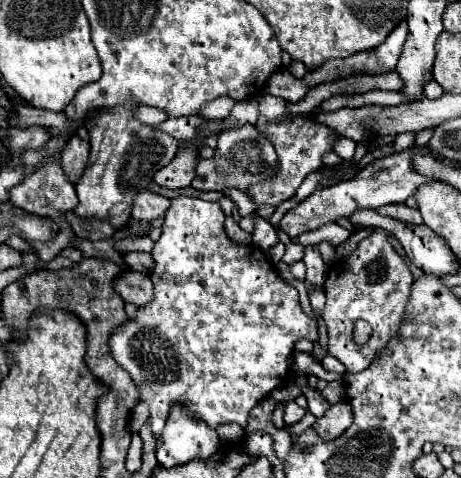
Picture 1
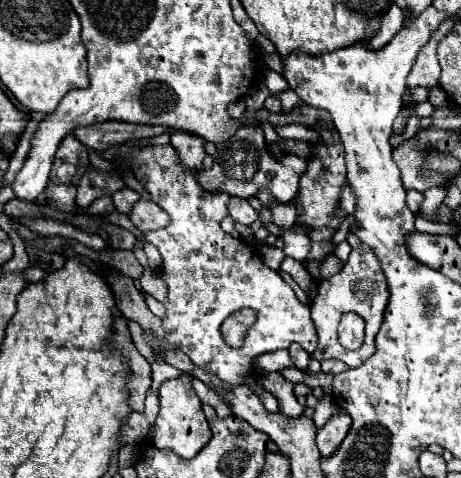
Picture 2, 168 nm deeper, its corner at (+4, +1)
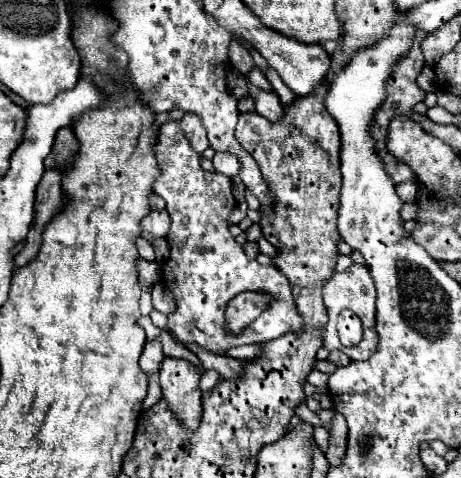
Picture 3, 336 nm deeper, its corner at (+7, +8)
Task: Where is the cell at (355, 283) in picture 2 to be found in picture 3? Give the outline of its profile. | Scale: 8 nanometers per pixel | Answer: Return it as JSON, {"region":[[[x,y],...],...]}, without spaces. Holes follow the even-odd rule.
{"region":[[[352,262],[352,266],[344,272],[336,272],[330,280],[326,280],[324,288],[322,288],[322,298],[324,298],[324,304],[326,304],[326,310],[328,310],[328,322],[326,326],[322,328],[322,348],[326,350],[340,350],[344,352],[350,360],[368,360],[372,356],[372,352],[376,350],[376,344],[378,344],[378,334],[376,334],[376,286],[374,286],[374,280],[368,272],[368,266],[366,264],[358,264],[358,262]],[[348,308],[348,310],[354,310],[358,314],[358,318],[362,320],[362,326],[364,326],[364,338],[358,346],[352,346],[352,348],[346,348],[340,344],[338,340],[338,332],[336,332],[336,318],[338,314]]]}

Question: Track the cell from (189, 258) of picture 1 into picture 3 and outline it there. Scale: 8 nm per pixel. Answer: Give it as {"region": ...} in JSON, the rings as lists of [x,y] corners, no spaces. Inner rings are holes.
{"region":[[[166,122],[158,130],[154,144],[154,156],[158,160],[160,176],[154,180],[154,192],[166,200],[166,210],[172,218],[170,232],[166,236],[170,256],[162,266],[166,288],[176,300],[174,312],[168,314],[168,330],[184,344],[198,344],[218,356],[224,356],[230,348],[242,344],[264,344],[280,338],[288,332],[300,332],[302,316],[296,308],[290,282],[276,266],[262,266],[250,262],[242,244],[228,232],[226,216],[236,206],[232,196],[232,180],[224,174],[208,174],[200,166],[200,154],[192,150],[182,136],[180,122]],[[240,292],[266,292],[272,302],[270,310],[246,326],[238,336],[230,336],[224,330],[224,308]]]}

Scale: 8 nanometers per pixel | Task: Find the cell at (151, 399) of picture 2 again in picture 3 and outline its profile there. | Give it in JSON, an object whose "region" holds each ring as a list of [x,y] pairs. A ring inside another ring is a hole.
{"region":[[[147,340],[146,344],[144,344],[142,358],[140,358],[140,368],[144,370],[144,374],[146,374],[146,376],[158,374],[163,359],[164,354],[161,343],[157,340]]]}

